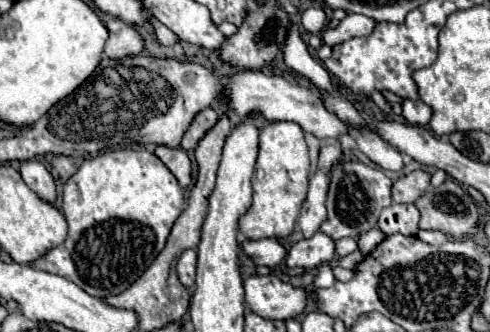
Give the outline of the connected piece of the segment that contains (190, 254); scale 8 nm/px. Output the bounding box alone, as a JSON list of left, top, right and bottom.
[178,249,196,287]

